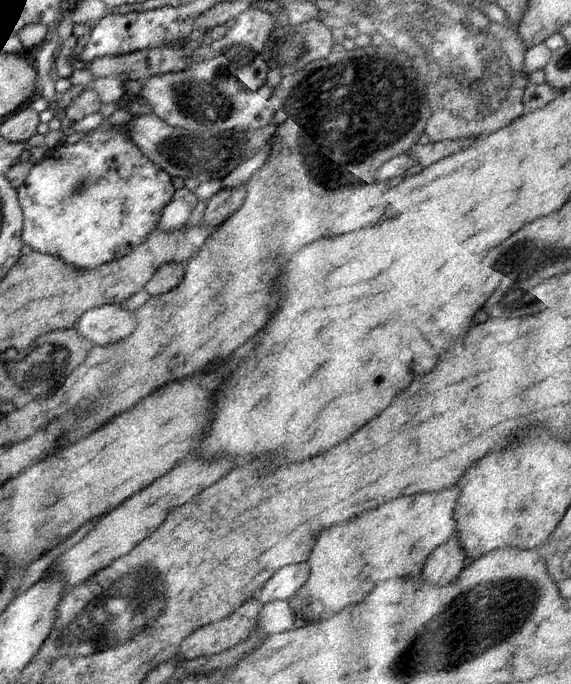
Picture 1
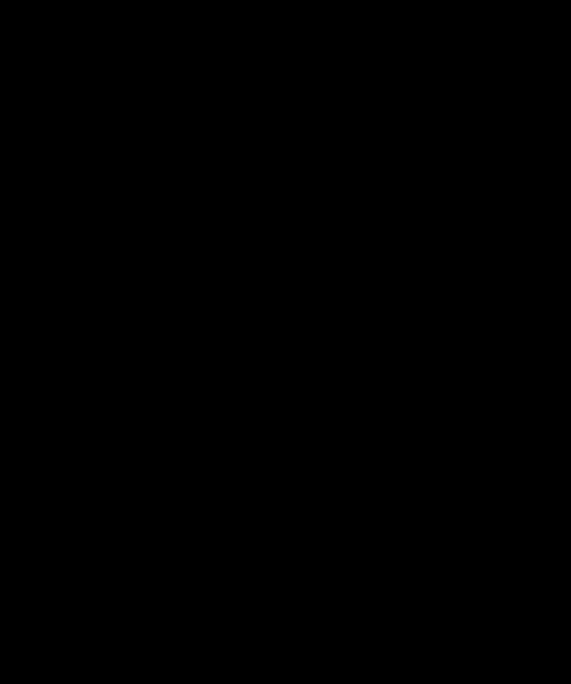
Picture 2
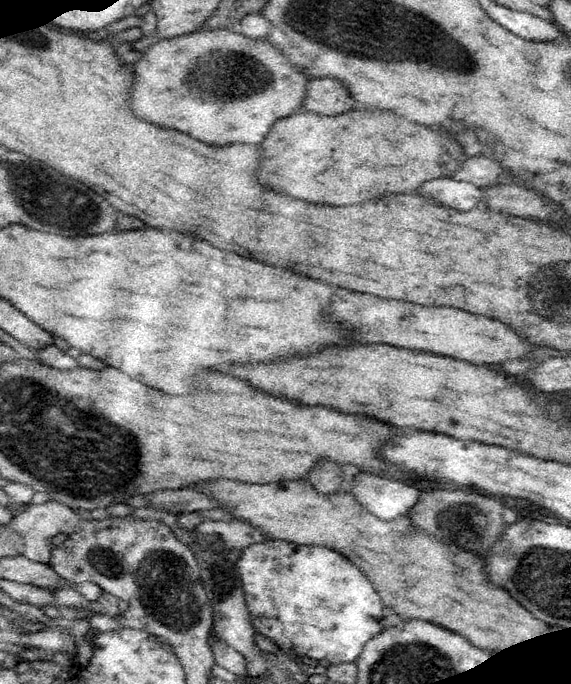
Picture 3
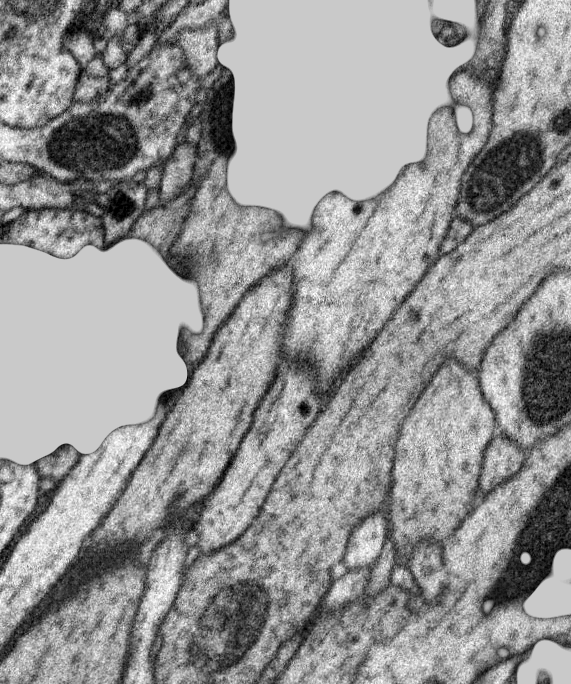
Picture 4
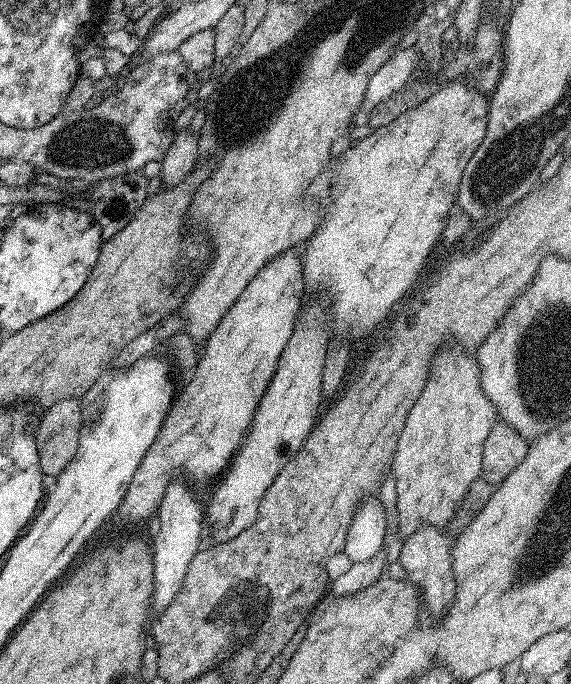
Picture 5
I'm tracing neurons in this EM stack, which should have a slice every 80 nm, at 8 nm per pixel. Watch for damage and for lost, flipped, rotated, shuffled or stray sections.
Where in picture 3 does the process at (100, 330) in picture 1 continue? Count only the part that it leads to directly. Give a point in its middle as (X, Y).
(389, 497)

